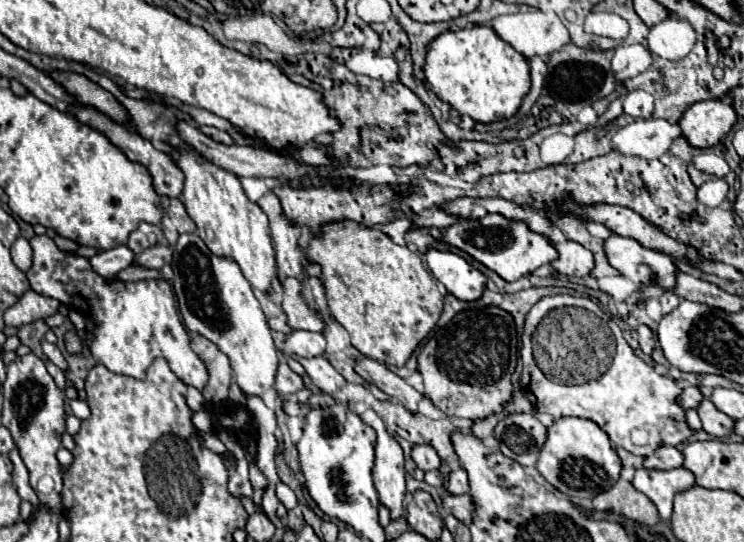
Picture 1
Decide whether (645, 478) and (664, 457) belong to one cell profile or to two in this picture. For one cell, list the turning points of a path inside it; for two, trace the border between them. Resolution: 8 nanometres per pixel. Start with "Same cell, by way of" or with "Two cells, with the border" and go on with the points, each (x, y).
Two cells, with the border (642, 467), (644, 467), (644, 469), (657, 469), (660, 471), (667, 471), (670, 469), (677, 469), (678, 467), (683, 466)

